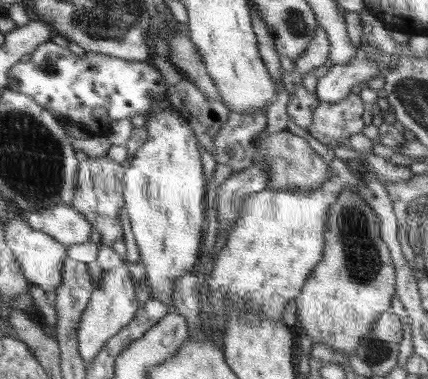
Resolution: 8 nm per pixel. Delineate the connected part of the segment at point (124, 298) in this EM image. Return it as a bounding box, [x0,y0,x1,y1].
[78,261,140,363]

